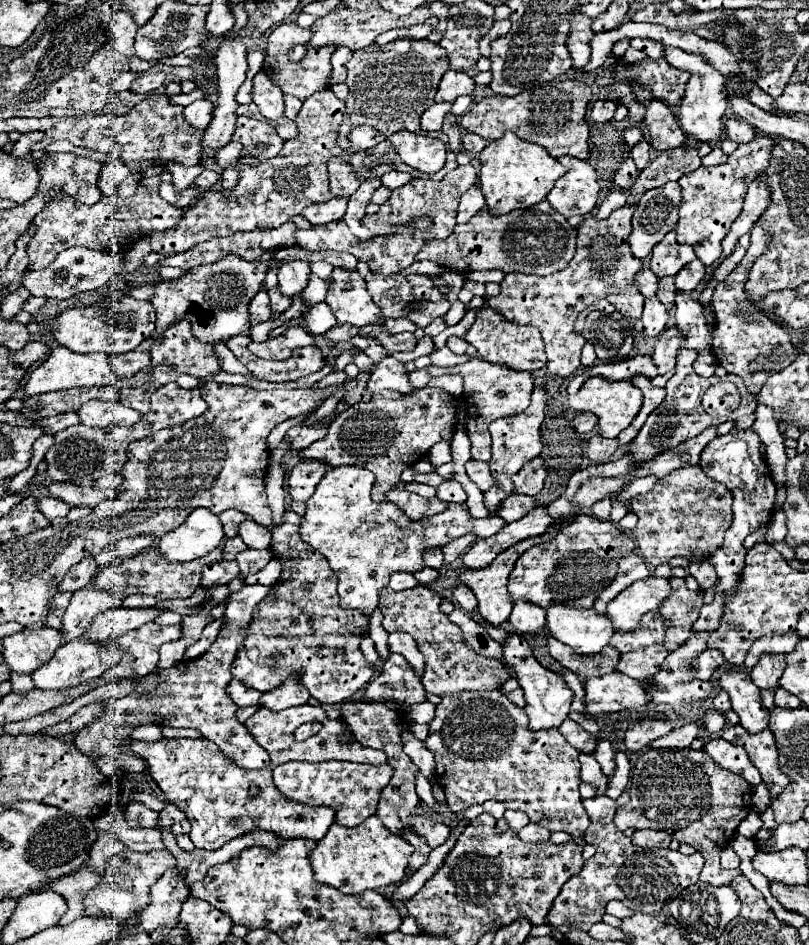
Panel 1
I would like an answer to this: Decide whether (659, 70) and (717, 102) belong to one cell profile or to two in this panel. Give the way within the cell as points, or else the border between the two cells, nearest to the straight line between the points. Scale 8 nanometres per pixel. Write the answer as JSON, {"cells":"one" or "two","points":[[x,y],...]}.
{"cells":"two","points":[[663,58],[669,65],[690,73],[690,79],[687,81],[683,100],[676,109]]}

